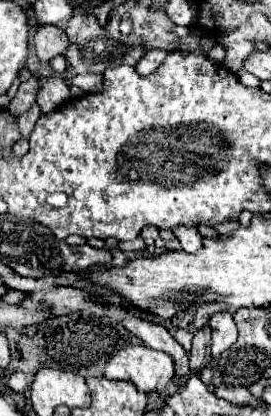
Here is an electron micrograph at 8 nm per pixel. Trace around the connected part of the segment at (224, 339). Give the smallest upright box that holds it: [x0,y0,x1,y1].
[208,310,238,356]

